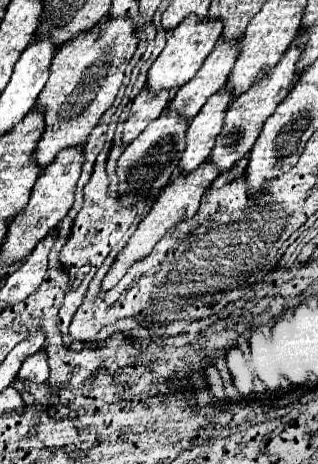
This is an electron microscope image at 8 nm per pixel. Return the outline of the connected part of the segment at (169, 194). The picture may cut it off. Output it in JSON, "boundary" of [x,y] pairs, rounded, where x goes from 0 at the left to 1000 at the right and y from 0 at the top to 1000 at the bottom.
{"boundary":[[[642,349],[642,353],[629,353],[629,362],[616,362],[616,366],[591,371],[591,375],[566,375],[553,388],[541,388],[541,392],[509,409],[509,418],[497,422],[497,431],[484,435],[478,457],[472,457],[472,461],[453,470],[453,478],[434,487],[434,496],[428,496],[421,509],[409,513],[403,530],[377,543],[377,552],[371,552],[365,565],[352,569],[346,586],[333,591],[333,599],[327,599],[327,608],[321,608],[321,625],[340,625],[340,621],[365,616],[371,603],[396,591],[396,582],[403,582],[421,565],[434,565],[440,556],[465,552],[465,547],[478,543],[484,526],[491,526],[541,487],[553,487],[566,474],[604,470],[604,466],[616,461],[623,444],[629,444],[629,427],[635,427],[642,414],[660,405],[660,397],[686,384],[686,375],[692,375],[692,362],[667,362],[667,353]]]}

